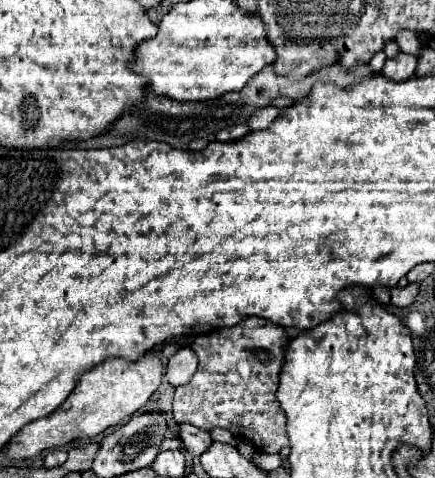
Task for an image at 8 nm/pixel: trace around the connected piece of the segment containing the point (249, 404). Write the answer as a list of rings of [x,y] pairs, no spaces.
[[[245,317],[235,327],[199,335],[191,345],[199,357],[199,369],[187,385],[175,389],[173,419],[199,429],[223,427],[251,441],[261,453],[279,453],[289,445],[287,417],[275,395],[287,343],[287,331],[263,317]]]

